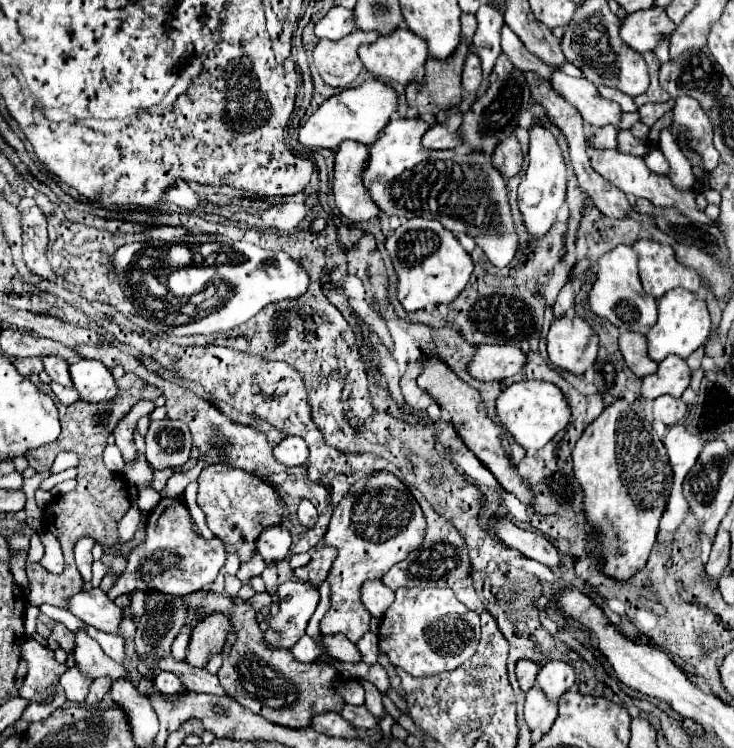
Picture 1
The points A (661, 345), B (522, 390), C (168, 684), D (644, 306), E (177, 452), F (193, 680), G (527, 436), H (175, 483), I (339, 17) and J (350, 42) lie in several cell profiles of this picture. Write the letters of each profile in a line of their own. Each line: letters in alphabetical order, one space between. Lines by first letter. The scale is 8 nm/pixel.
A
B G
C
D
E
F
H
I
J

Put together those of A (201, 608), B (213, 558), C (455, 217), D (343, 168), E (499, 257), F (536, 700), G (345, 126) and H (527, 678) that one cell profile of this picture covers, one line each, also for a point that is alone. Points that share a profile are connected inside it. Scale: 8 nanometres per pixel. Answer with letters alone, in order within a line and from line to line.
A
B
C E
D
F
G
H

